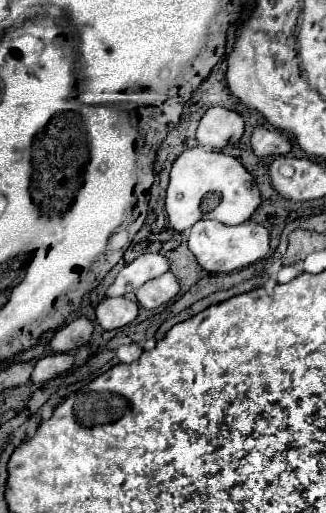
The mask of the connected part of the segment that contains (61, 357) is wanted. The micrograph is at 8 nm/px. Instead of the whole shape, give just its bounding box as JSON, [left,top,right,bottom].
[31,353,75,385]

